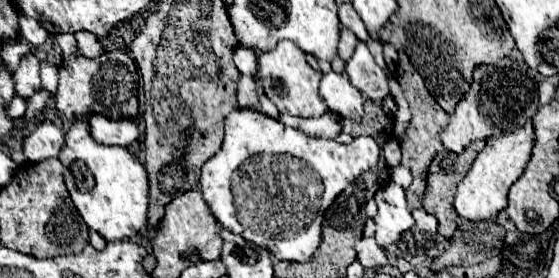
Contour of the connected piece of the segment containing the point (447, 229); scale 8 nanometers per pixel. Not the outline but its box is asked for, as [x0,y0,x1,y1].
[423,141,485,239]

